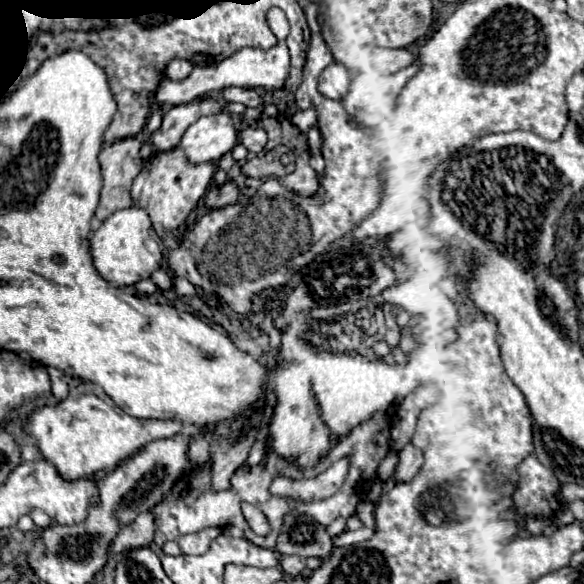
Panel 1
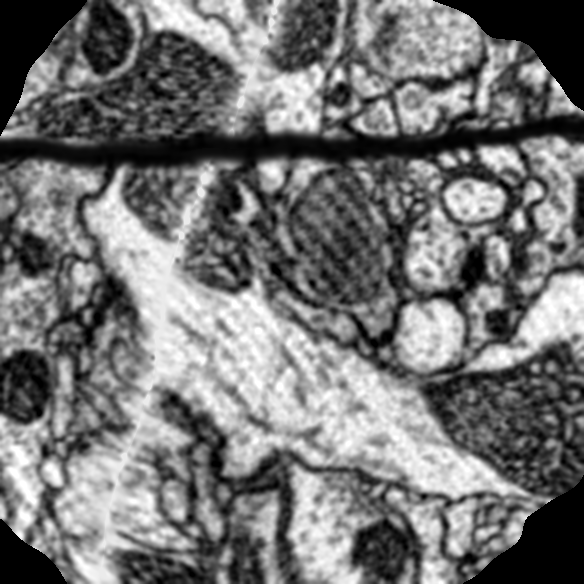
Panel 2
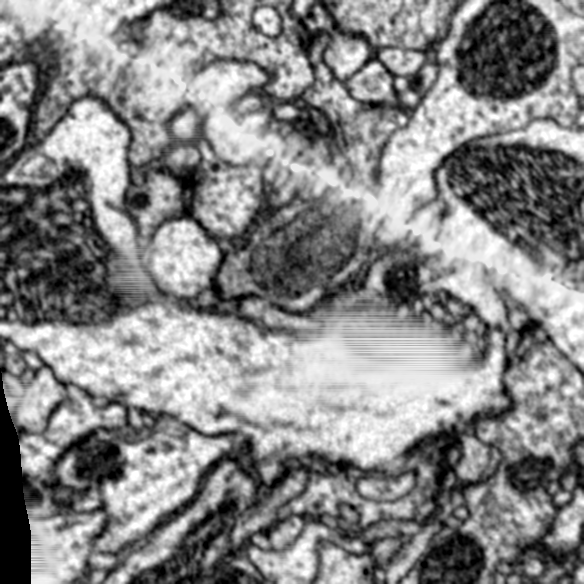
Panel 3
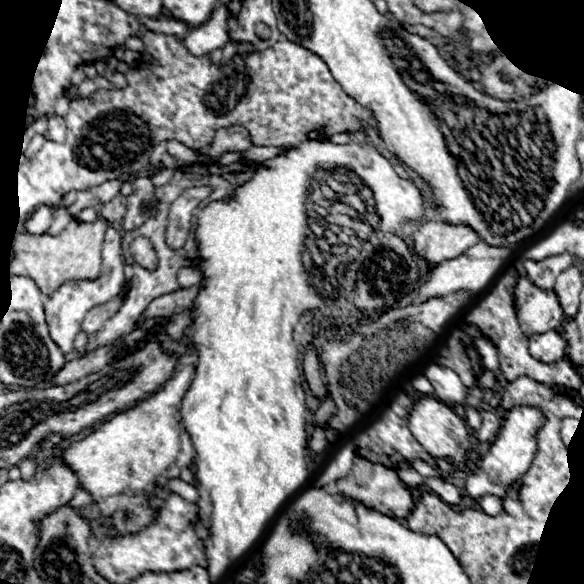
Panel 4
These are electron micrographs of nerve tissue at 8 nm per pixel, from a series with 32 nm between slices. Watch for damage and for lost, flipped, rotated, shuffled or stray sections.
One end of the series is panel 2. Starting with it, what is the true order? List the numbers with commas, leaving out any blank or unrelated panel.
2, 3, 4, 1

